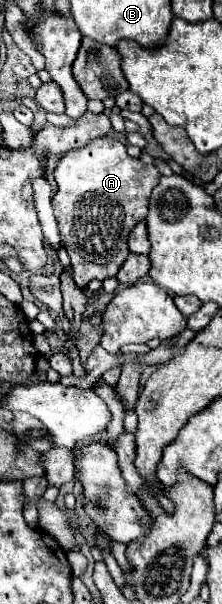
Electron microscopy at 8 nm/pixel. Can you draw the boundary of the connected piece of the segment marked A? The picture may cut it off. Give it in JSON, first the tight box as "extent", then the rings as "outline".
{"extent":[52,137,162,289],"outline":[[[114,137],[94,139],[94,143],[68,151],[58,161],[54,169],[58,189],[52,197],[52,207],[80,289],[92,279],[104,281],[118,273],[130,253],[128,235],[138,221],[146,219],[150,195],[160,177],[162,173],[154,165],[132,159],[126,153],[126,145]]]}

